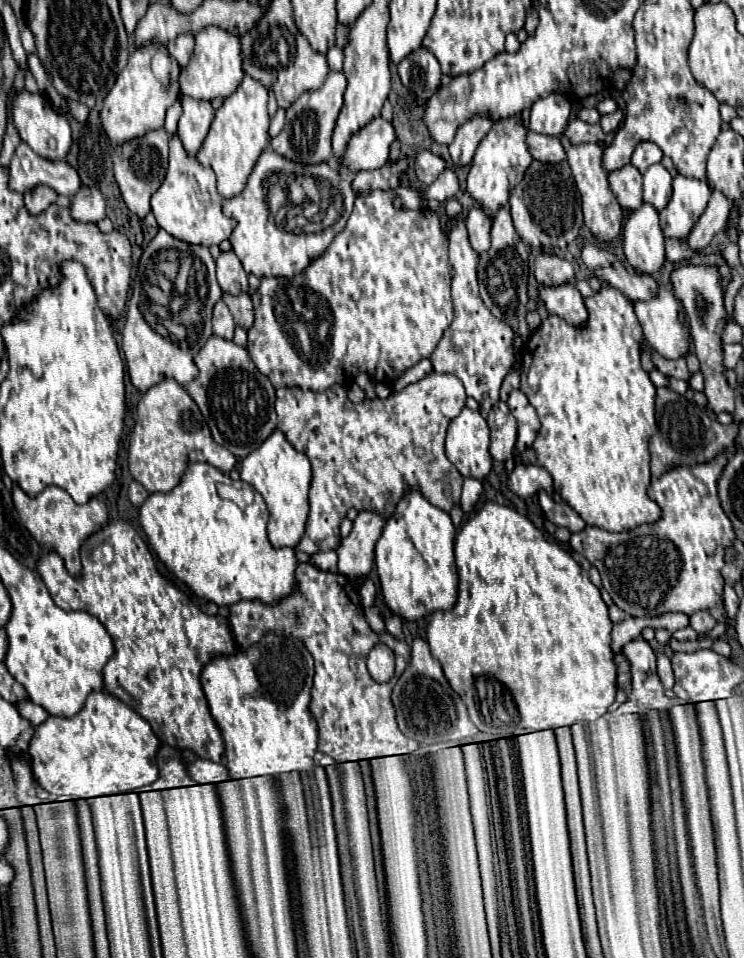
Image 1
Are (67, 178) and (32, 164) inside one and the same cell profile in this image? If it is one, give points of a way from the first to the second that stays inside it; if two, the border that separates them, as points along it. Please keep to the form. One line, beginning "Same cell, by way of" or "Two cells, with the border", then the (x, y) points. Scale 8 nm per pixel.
Same cell, by way of (51, 169)

